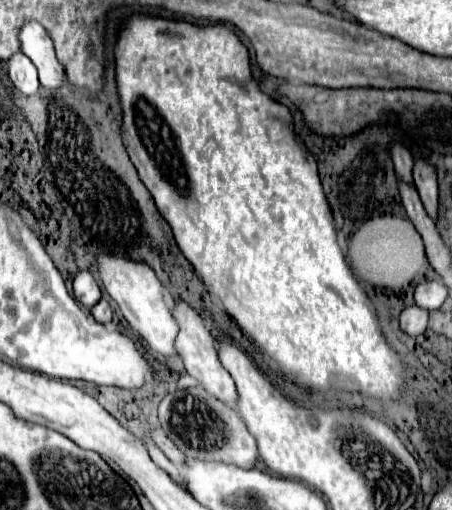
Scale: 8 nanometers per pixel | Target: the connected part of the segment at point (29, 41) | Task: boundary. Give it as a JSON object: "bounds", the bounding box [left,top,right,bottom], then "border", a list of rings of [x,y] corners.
{"bounds":[19,20,67,90],"border":[[[29,20],[21,28],[19,40],[21,40],[21,52],[27,54],[31,58],[31,62],[39,70],[39,82],[41,82],[41,86],[45,90],[59,88],[67,78],[65,78],[63,66],[55,58],[53,42],[51,42],[49,34],[45,32],[45,28],[39,22]]]}

